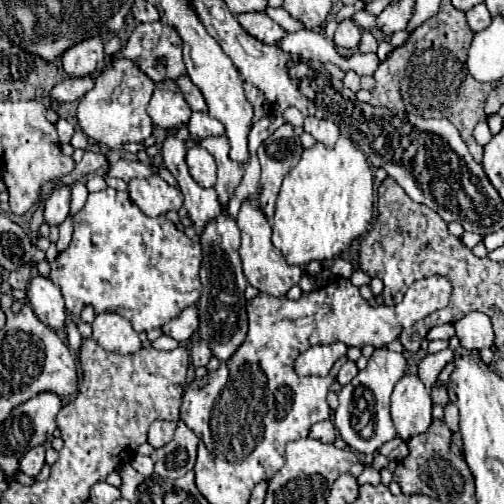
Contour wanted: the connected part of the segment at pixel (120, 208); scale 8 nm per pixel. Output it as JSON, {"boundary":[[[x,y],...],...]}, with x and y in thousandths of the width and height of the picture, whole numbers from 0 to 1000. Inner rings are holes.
{"boundary":[[[212,371],[208,379],[177,383],[173,403],[157,423],[149,423],[149,458],[137,490],[101,522],[97,554],[117,565],[133,617],[145,629],[157,629],[169,605],[181,605],[188,621],[236,621],[260,637],[272,661],[323,649],[347,633],[367,609],[391,605],[399,589],[395,558],[399,526],[399,486],[375,474],[367,462],[327,431],[292,431],[252,383]]]}

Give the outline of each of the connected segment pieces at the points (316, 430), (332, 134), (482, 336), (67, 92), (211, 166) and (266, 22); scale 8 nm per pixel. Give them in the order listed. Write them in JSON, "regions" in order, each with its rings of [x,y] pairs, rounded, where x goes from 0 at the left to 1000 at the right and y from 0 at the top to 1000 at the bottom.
{"regions":[[[[653,831],[637,835],[637,839],[621,839],[621,847],[613,855],[617,855],[613,867],[633,871],[641,879],[661,879],[665,875],[665,847],[661,847],[661,839]]],[[[609,232],[605,244],[601,244],[601,256],[609,264],[617,264],[645,292],[661,292],[661,284],[673,276],[673,252],[665,244],[657,244],[657,240],[645,240],[645,236]]],[[[942,617],[903,641],[907,669],[927,692],[962,692],[978,685],[978,641],[970,625]]],[[[188,145],[173,149],[173,153],[153,153],[153,157],[129,157],[125,165],[109,169],[101,181],[101,196],[129,204],[129,200],[149,200],[161,196],[177,177],[185,177],[188,165]]],[[[383,288],[371,296],[367,319],[371,319],[379,351],[399,371],[423,371],[427,367],[427,315],[419,304],[411,304],[395,288]]],[[[482,26],[474,30],[474,46],[506,77],[518,77],[534,89],[554,85],[569,69],[569,62],[558,50],[550,50],[530,26]]]]}

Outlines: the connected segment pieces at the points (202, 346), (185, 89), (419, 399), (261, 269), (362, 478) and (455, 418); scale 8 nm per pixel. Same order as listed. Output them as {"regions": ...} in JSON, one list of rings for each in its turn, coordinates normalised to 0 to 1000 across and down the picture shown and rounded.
{"regions":[[[[391,677],[383,688],[379,688],[379,720],[383,728],[399,728],[399,724],[411,724],[419,712],[419,696],[415,696],[415,685],[407,677]]],[[[355,153],[355,157],[351,157],[351,169],[355,169],[355,177],[359,177],[367,200],[375,204],[375,212],[379,212],[383,220],[411,224],[411,204],[407,204],[399,181],[383,169],[383,161],[379,161],[375,153]]],[[[800,744],[776,780],[776,827],[796,871],[843,859],[855,843],[855,784],[827,744]]],[[[486,395],[478,403],[474,427],[470,427],[470,450],[478,458],[474,506],[478,506],[478,518],[482,518],[482,542],[486,542],[490,558],[522,581],[562,589],[581,565],[593,562],[593,554],[601,546],[601,534],[597,530],[573,530],[565,522],[565,510],[558,506],[558,498],[550,498],[542,490],[542,482],[538,482],[538,446],[534,446],[526,423],[510,411],[506,395]]],[[[724,927],[720,938],[708,946],[708,958],[712,958],[712,962],[724,962],[724,958],[748,962],[752,954],[756,954],[756,942],[752,942],[752,935],[740,931],[740,927]]],[[[887,804],[887,808],[883,808],[883,839],[887,839],[887,847],[891,847],[899,859],[911,855],[911,815],[907,815],[903,804]]]]}

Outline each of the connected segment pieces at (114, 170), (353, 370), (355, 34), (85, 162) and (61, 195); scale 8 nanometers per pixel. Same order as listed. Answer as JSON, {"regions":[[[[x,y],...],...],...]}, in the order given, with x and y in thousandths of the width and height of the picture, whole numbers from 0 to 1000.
{"regions":[[[[236,315],[232,323],[224,323],[212,339],[216,351],[230,351],[256,361],[260,355],[290,355],[300,351],[300,335],[278,319],[254,319],[252,315]]],[[[688,716],[677,732],[673,732],[673,744],[669,744],[669,756],[677,760],[677,764],[688,764],[704,744],[708,744],[708,724],[700,720],[700,716]]],[[[688,38],[688,42],[673,46],[661,81],[665,81],[669,93],[708,97],[708,89],[712,89],[712,81],[716,81],[716,58],[712,58],[708,50],[700,50],[696,38]]],[[[169,300],[165,315],[153,323],[153,335],[125,351],[125,363],[121,367],[145,367],[145,359],[153,359],[161,347],[177,347],[177,343],[188,343],[196,331],[212,327],[212,312],[204,304],[185,304],[185,300]]],[[[137,371],[109,375],[101,383],[101,391],[89,399],[89,419],[85,419],[89,442],[93,446],[117,446],[137,427],[137,399],[141,399]]]]}

